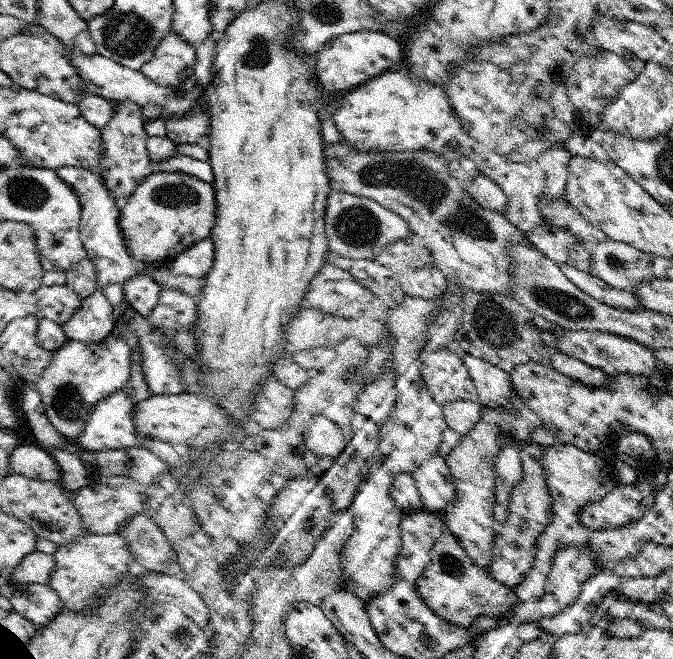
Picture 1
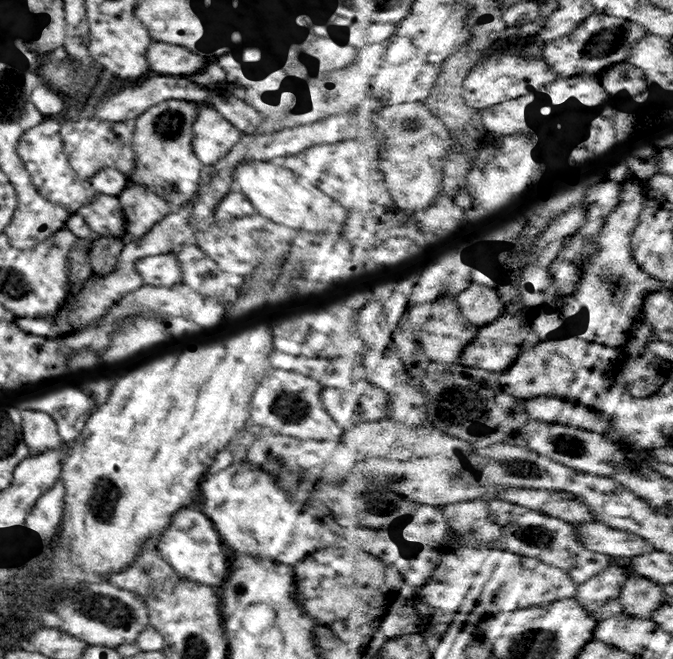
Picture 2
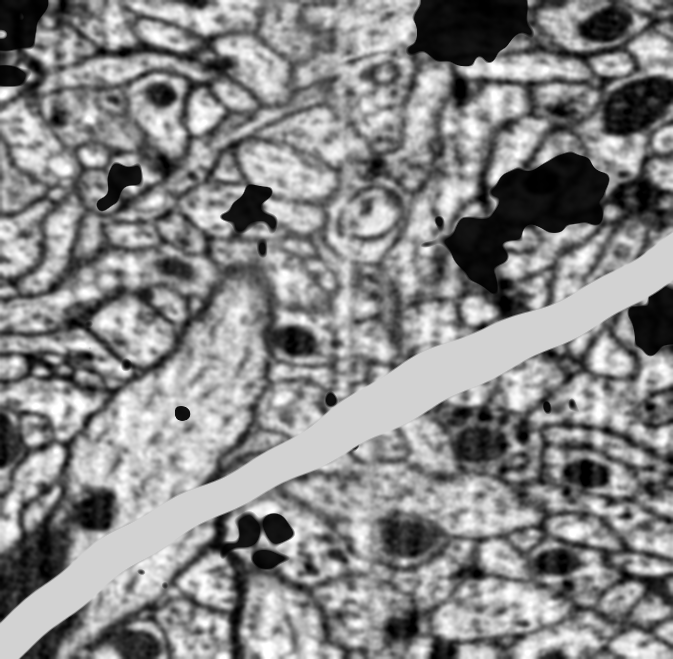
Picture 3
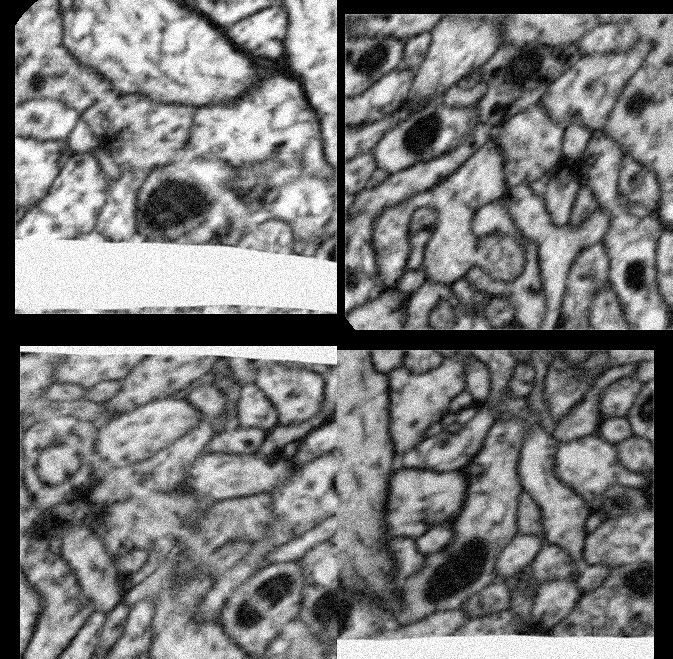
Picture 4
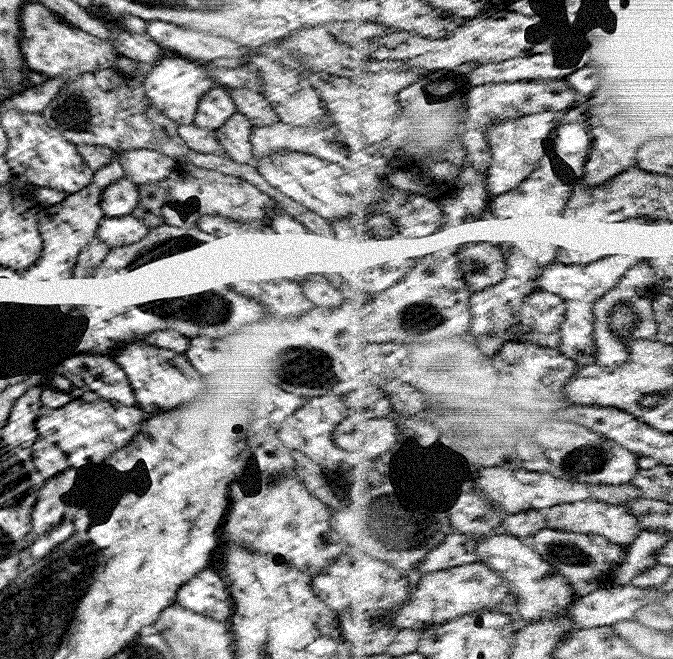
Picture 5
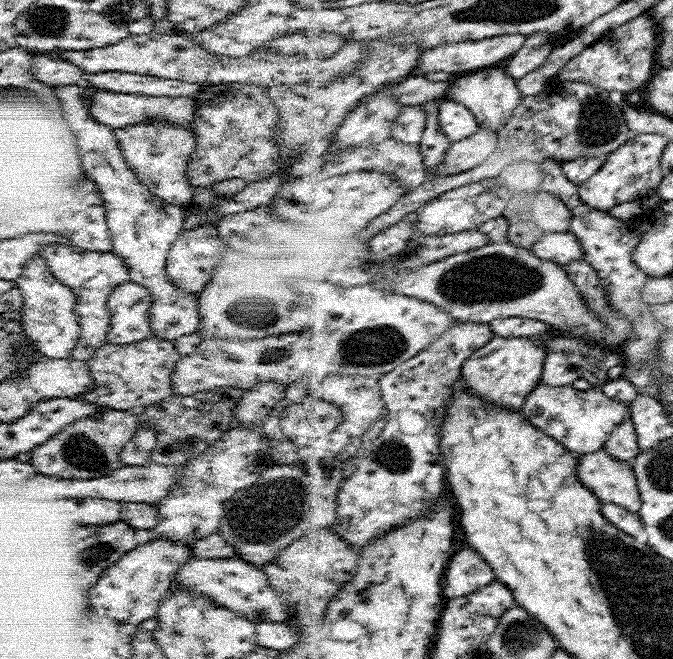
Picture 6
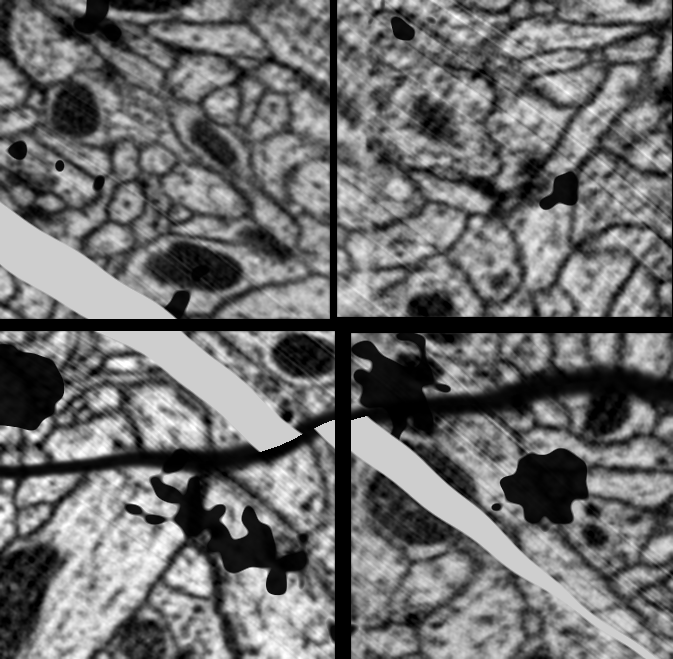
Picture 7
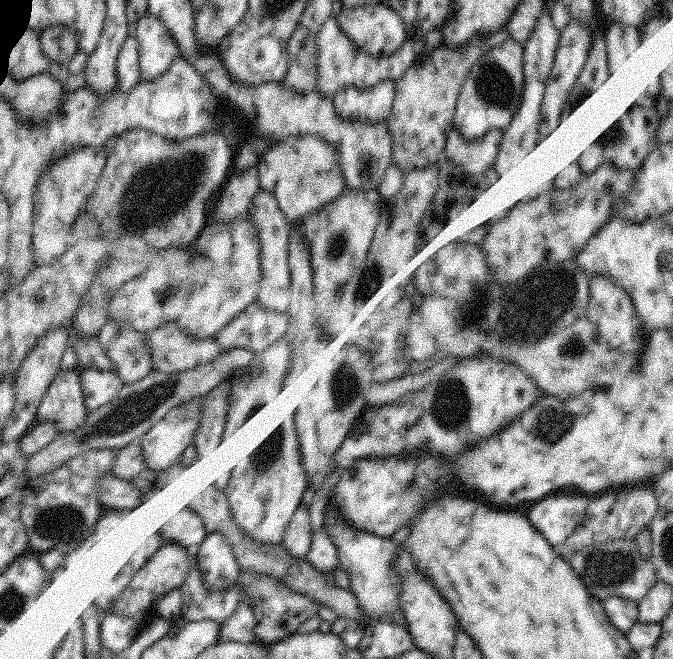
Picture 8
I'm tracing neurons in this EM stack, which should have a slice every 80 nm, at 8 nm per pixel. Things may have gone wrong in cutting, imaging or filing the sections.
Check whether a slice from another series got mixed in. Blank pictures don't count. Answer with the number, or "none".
none

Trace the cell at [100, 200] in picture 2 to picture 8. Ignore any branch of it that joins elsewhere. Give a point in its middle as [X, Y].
[183, 525]

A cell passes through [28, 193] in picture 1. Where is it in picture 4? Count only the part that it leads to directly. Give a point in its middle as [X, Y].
[588, 466]

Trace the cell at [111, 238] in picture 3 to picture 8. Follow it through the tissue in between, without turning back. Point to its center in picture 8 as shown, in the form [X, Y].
[218, 568]

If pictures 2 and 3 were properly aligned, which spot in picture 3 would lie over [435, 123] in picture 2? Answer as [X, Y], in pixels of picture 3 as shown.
[405, 69]

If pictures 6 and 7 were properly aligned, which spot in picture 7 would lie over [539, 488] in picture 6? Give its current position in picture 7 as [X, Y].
[116, 487]

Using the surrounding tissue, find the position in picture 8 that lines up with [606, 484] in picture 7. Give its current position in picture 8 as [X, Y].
[558, 105]

